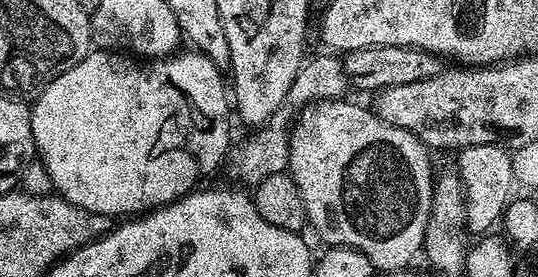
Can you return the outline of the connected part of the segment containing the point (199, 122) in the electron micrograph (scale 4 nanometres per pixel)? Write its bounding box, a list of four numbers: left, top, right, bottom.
[31,49,229,217]

